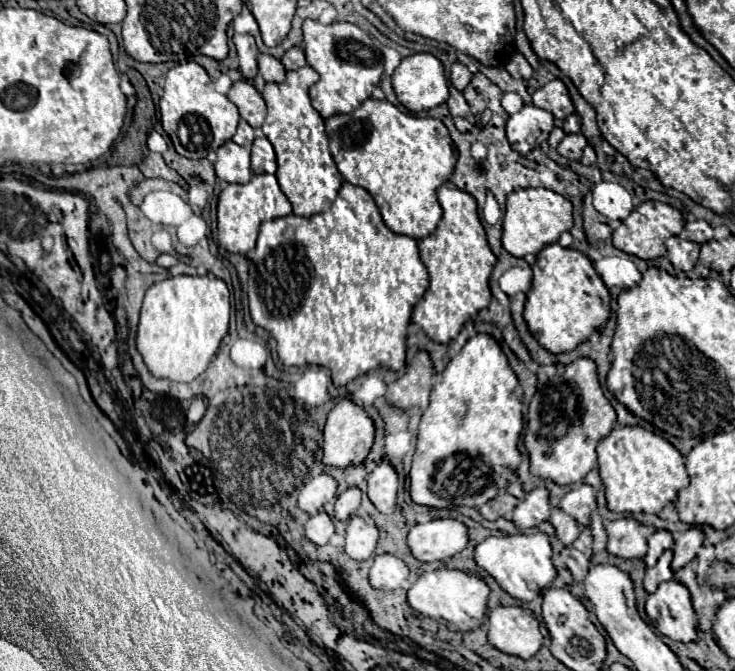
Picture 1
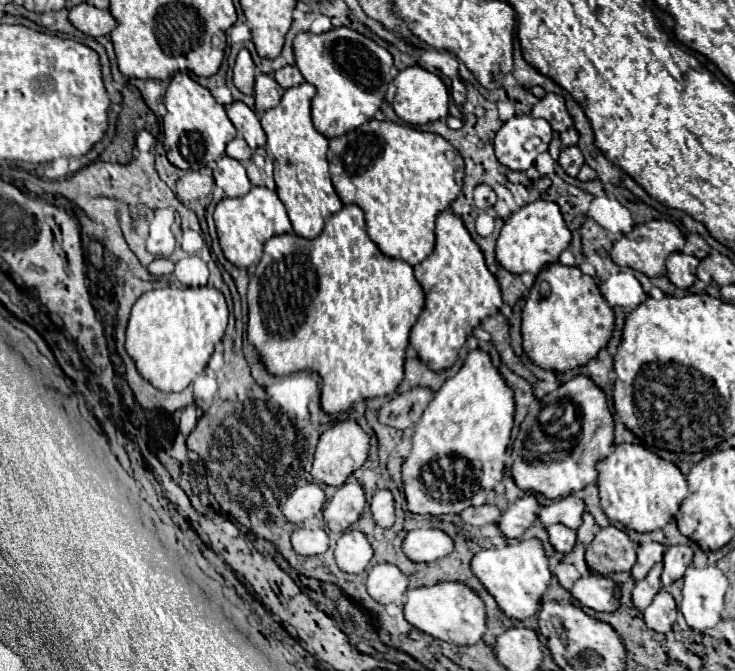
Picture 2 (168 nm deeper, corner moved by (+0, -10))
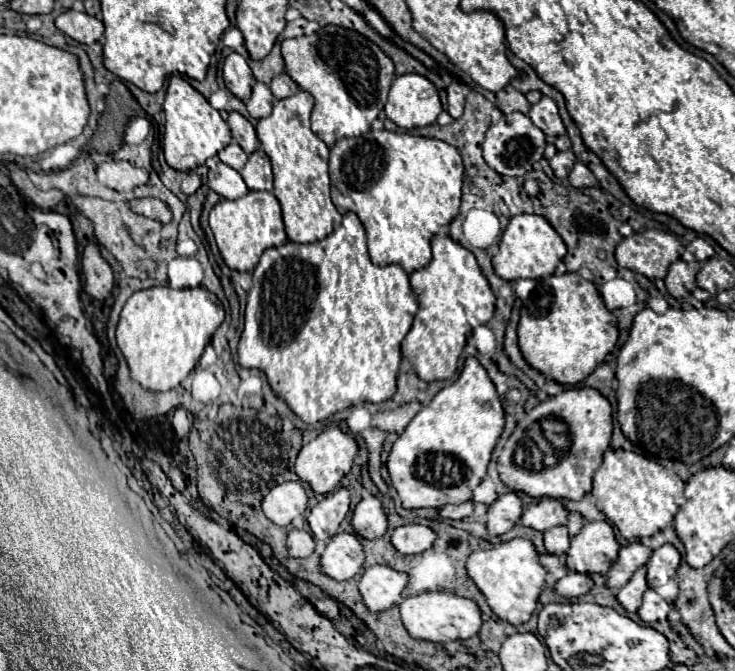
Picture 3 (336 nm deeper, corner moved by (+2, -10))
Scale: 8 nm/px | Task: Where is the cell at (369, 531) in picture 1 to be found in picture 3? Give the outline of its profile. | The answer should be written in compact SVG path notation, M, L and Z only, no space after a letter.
M337 534L331 538L325 552L321 554L319 568L321 574L337 582L345 582L361 570L363 558L363 548L353 534Z

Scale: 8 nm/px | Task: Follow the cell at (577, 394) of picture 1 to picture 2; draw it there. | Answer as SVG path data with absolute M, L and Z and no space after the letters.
M579 374L531 406L511 448L513 478L521 490L539 492L545 498L557 500L577 490L583 490L589 484L595 484L597 482L595 464L599 458L609 456L611 450L613 450L613 416L607 408L607 398L589 376Z

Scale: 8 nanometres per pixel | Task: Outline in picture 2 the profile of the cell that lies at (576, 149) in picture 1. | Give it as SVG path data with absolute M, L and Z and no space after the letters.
M567 146L561 150L561 156L559 156L559 164L563 166L563 170L569 174L569 176L577 176L581 166L585 164L583 160L583 154L579 152L577 146Z

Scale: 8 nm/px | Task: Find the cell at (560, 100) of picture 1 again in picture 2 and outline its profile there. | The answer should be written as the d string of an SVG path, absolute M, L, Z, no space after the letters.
M545 94L535 106L533 106L533 116L545 118L553 130L563 132L573 126L573 120L565 108L565 100L559 94Z

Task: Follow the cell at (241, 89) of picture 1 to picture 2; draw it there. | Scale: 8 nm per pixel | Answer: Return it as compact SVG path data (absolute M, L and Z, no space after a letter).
M233 102L227 108L227 116L233 122L233 126L237 128L237 132L247 140L251 150L265 146L265 132L261 128L261 122L255 110L251 110L245 102Z

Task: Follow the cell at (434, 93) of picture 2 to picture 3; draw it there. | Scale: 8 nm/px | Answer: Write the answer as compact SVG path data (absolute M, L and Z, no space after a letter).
M419 74L397 76L389 90L385 114L399 128L413 130L429 126L441 112L437 88Z

